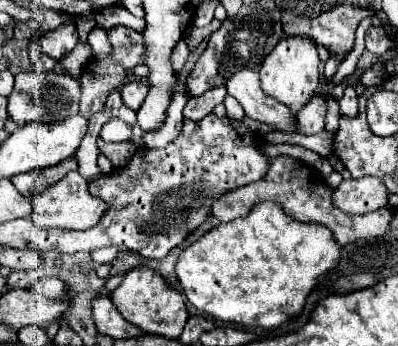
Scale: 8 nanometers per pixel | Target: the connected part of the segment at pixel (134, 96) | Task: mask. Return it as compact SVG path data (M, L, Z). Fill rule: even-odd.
M130 81L130 83L126 83L122 87L122 99L124 99L124 103L130 109L138 111L138 105L142 105L142 101L146 99L146 89L148 89L148 85L144 81Z

